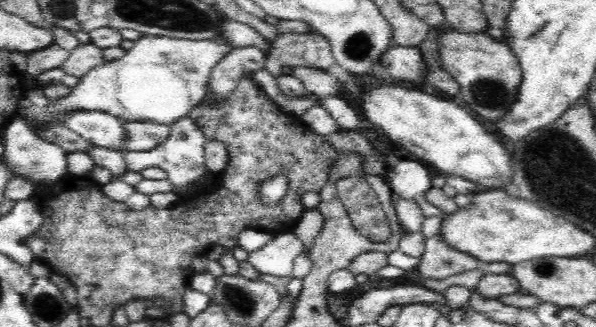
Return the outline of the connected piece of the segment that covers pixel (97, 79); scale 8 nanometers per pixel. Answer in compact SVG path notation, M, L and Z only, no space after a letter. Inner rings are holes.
M143 34L134 41L134 46L128 49L121 59L105 61L81 77L79 83L66 98L51 102L45 96L44 91L39 91L37 87L26 88L22 97L18 99L18 113L34 131L39 127L53 125L53 123L63 125L65 115L73 111L104 111L123 121L150 121L170 127L185 115L189 116L195 107L201 105L208 89L212 70L219 60L234 49L235 47L225 43L219 36L215 39L193 41Z

